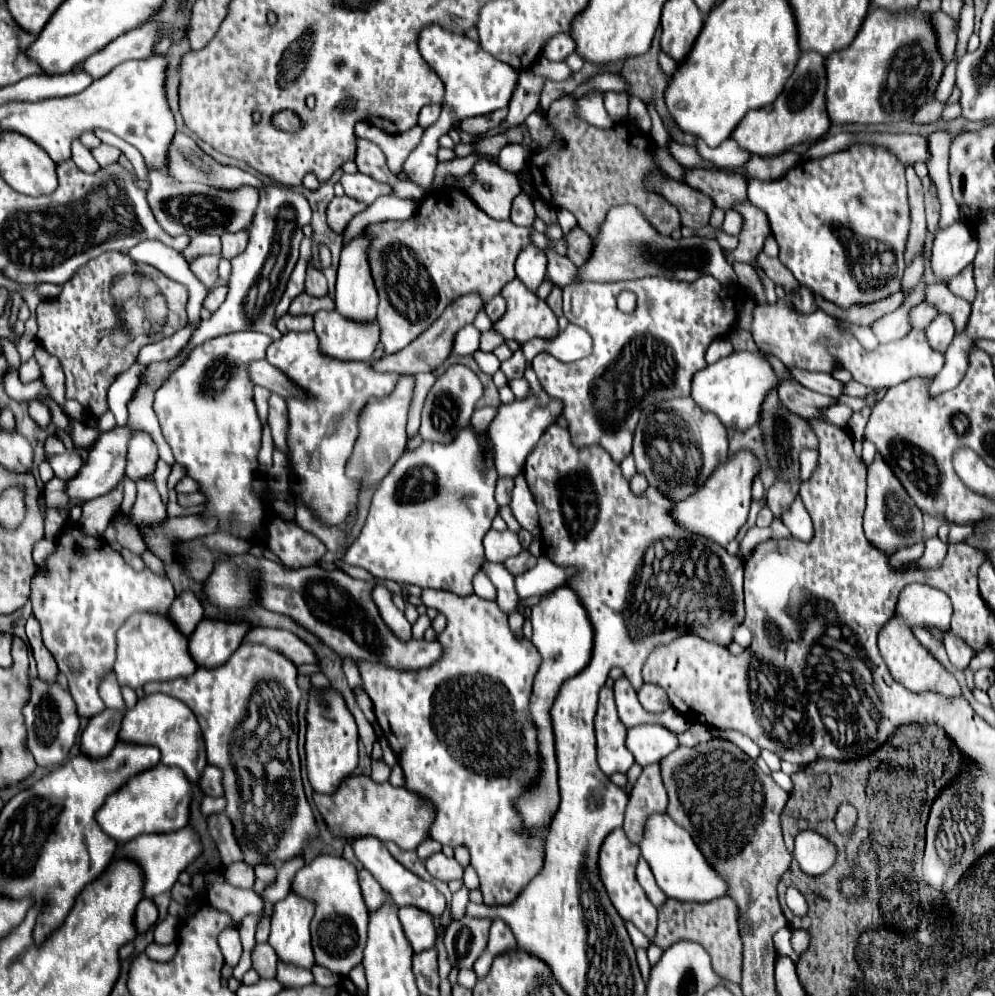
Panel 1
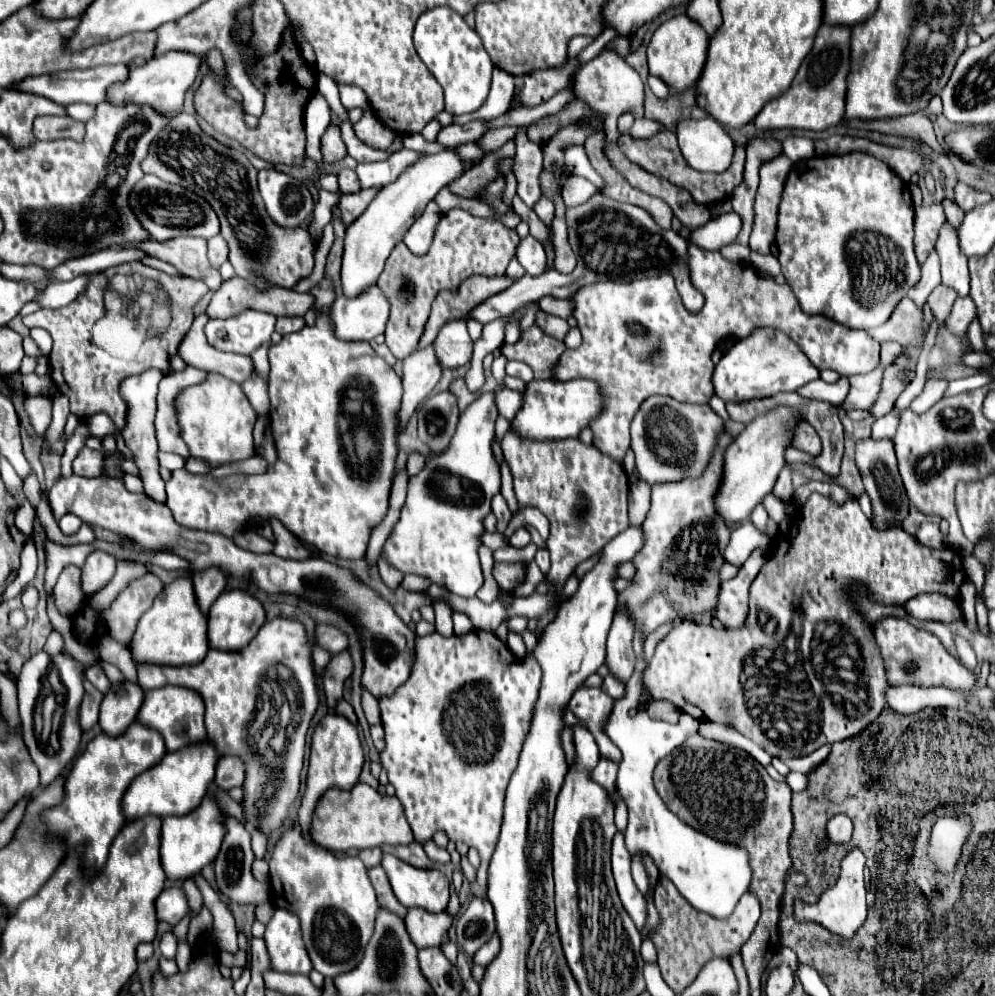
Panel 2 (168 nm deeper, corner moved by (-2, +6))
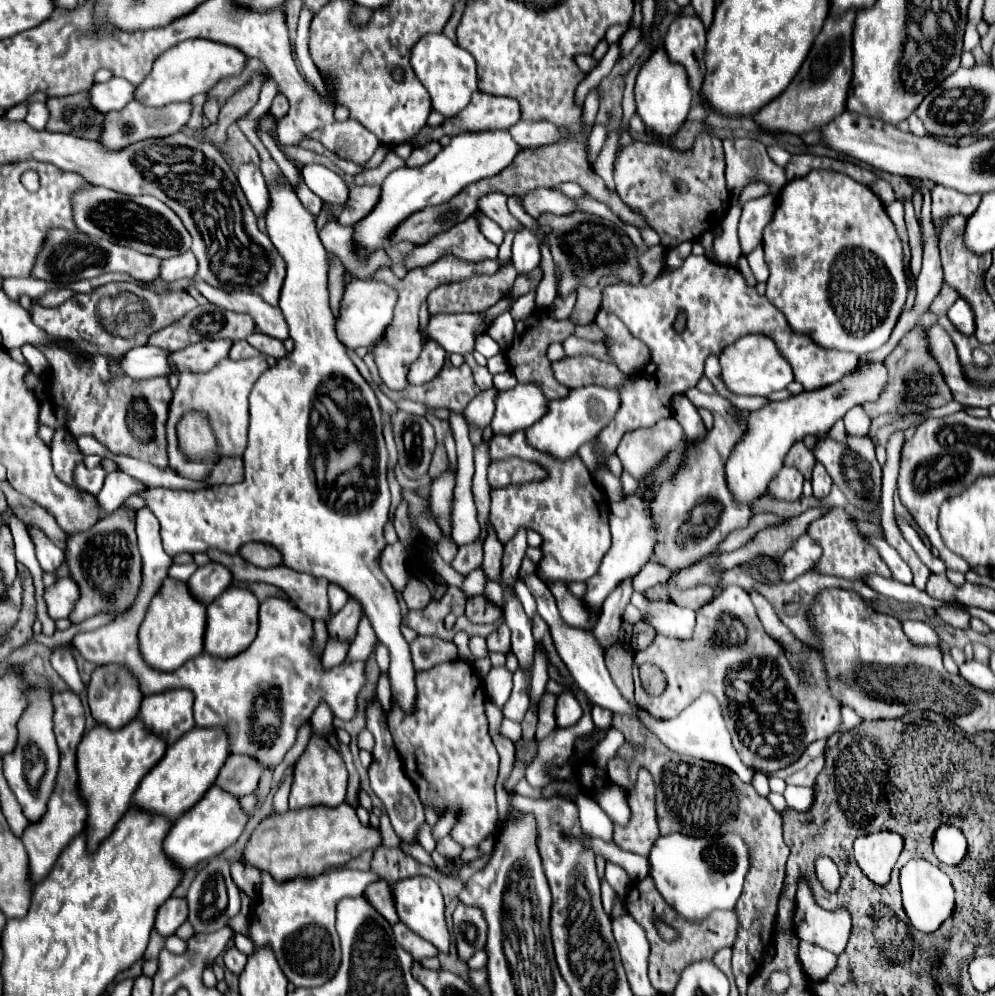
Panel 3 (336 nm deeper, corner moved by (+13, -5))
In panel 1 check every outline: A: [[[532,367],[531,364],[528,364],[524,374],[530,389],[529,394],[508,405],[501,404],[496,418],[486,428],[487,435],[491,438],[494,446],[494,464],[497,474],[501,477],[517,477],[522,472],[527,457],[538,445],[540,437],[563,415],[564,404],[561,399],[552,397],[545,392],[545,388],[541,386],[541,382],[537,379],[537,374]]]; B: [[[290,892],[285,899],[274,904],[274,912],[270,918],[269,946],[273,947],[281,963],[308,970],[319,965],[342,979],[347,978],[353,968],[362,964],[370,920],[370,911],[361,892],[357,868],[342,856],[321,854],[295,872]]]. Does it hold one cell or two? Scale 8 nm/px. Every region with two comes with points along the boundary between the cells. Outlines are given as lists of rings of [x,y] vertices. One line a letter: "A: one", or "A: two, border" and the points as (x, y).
A: one
B: two, border (291, 893), (313, 904), (313, 914), (309, 923), (309, 941), (316, 964)

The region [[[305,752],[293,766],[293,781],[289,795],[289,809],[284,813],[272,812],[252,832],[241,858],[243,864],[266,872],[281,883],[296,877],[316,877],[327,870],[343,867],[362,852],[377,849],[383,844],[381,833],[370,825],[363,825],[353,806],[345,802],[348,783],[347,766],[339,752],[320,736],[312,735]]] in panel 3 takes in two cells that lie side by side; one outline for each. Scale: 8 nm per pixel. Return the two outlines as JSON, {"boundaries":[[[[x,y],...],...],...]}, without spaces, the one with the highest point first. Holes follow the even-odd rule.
{"boundaries":[[[[312,735],[305,752],[293,766],[293,781],[289,795],[289,809],[301,810],[316,806],[336,808],[345,802],[348,783],[347,766],[339,752],[320,736]]],[[[347,802],[336,808],[316,806],[301,808],[301,810],[288,809],[284,813],[274,811],[252,832],[241,861],[243,864],[256,868],[260,873],[268,873],[278,883],[296,877],[316,877],[327,870],[343,867],[348,861],[360,857],[365,850],[377,849],[383,844],[380,831],[370,825],[363,825],[358,819],[355,808]]]]}

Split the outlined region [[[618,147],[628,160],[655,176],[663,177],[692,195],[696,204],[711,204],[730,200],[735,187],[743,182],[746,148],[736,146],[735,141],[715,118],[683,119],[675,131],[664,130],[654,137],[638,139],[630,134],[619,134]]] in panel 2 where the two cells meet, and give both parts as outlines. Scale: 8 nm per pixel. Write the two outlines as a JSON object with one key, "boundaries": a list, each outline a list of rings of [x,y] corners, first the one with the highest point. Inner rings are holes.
{"boundaries":[[[[715,118],[683,119],[675,132],[681,153],[692,169],[722,173],[731,165],[735,141]]],[[[664,130],[659,134],[654,134],[654,137],[638,139],[633,138],[630,134],[619,134],[617,137],[618,147],[628,160],[636,163],[640,168],[647,169],[647,172],[654,173],[655,176],[663,177],[674,185],[682,189],[687,189],[687,192],[692,195],[692,200],[696,204],[711,204],[720,201],[730,200],[735,187],[743,182],[746,162],[746,148],[736,146],[735,154],[732,158],[731,165],[722,173],[701,172],[692,169],[685,157],[683,157],[679,148],[676,132]]]]}

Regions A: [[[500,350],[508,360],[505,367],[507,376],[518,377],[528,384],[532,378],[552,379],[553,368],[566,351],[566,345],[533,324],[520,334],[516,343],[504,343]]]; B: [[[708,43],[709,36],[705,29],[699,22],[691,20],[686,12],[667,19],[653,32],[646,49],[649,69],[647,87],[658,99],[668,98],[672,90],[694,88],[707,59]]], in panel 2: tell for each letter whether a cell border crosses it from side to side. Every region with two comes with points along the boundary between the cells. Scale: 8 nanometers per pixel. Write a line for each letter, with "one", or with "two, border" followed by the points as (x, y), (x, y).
A: two, border (508, 360), (514, 359), (524, 362), (530, 368), (534, 377)
B: two, border (649, 74), (659, 76), (672, 89)

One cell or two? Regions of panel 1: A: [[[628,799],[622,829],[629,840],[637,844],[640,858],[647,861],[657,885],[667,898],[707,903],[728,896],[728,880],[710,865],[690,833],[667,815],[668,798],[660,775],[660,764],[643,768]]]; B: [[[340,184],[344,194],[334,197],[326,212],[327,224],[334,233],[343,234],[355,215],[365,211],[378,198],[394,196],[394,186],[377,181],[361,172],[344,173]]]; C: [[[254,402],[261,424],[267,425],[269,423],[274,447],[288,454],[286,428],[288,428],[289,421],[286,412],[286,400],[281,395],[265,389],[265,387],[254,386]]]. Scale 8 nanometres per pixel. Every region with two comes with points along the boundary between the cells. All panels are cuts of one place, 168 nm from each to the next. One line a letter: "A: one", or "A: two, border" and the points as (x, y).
A: two, border (665, 812), (653, 811), (646, 818), (642, 827), (641, 838), (637, 844)
B: two, border (344, 194), (360, 200), (367, 206)
C: two, border (271, 391), (267, 399), (268, 422)

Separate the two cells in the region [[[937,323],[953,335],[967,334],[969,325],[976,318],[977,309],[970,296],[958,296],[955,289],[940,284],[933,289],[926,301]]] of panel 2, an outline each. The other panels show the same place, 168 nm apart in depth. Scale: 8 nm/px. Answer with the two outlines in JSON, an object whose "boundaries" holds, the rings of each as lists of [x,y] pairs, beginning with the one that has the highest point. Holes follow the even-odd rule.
{"boundaries":[[[[940,284],[933,289],[926,301],[929,311],[933,318],[937,319],[937,323],[944,324],[944,319],[949,316],[953,303],[958,298],[955,289]]],[[[958,296],[949,316],[944,319],[944,328],[953,335],[967,334],[969,325],[976,318],[977,309],[970,296]]]]}

